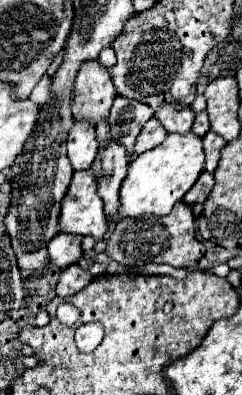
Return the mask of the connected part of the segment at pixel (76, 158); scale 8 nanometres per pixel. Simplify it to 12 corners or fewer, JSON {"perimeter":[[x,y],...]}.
{"perimeter":[[76,121],[68,137],[68,159],[86,169],[96,157],[96,127]]}

